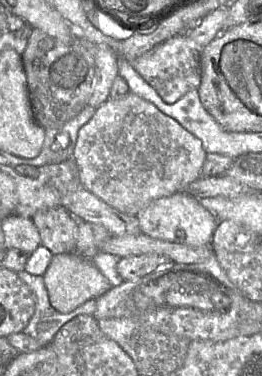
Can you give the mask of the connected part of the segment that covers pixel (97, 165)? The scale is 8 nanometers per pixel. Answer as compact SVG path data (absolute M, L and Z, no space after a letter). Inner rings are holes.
M128 92L119 99L108 99L80 128L73 153L81 184L102 201L121 213L136 216L152 201L183 191L201 176L206 157L202 142L165 115L153 103Z

